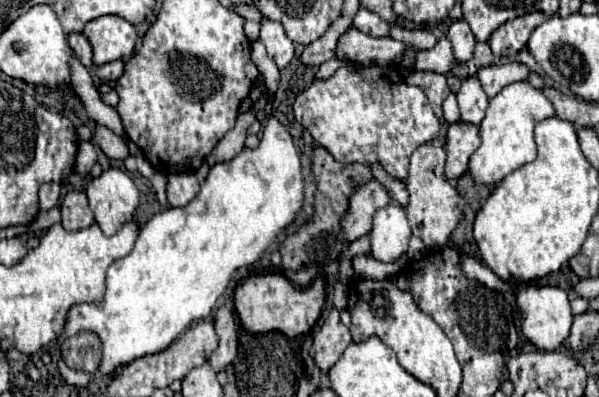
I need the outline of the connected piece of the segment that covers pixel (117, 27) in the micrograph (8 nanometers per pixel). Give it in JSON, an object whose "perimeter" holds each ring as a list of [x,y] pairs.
{"perimeter":[[[101,16],[85,24],[83,34],[93,48],[93,64],[127,60],[133,54],[137,32],[121,16]]]}

